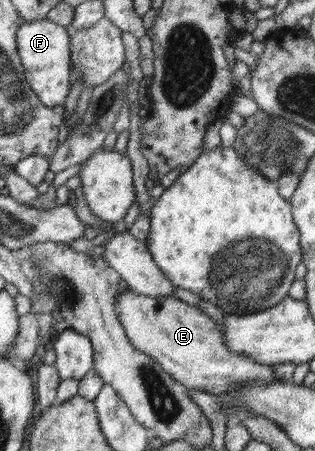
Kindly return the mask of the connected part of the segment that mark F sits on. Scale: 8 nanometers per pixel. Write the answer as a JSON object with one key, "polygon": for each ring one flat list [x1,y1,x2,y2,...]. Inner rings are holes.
{"polygon":[[37,20,24,22,16,33,16,47,24,68,27,84,38,100,47,108,63,106,73,83,71,51,67,28,51,22]]}

